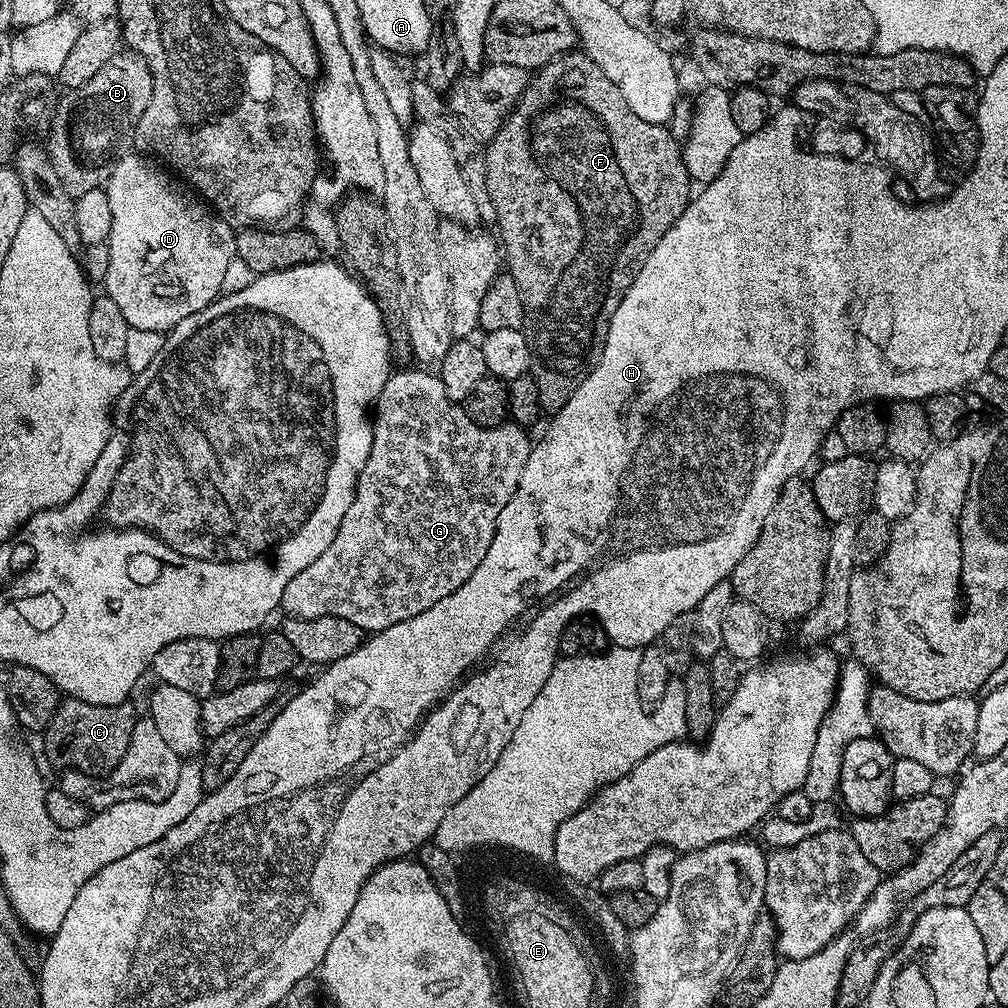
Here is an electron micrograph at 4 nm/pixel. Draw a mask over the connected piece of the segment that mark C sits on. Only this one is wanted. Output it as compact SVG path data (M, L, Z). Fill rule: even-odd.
M61 699L51 722L42 733L44 756L56 767L56 770L83 772L85 776L99 778L113 772L134 738L134 726L138 719L132 702L114 706L94 706L90 702Z

